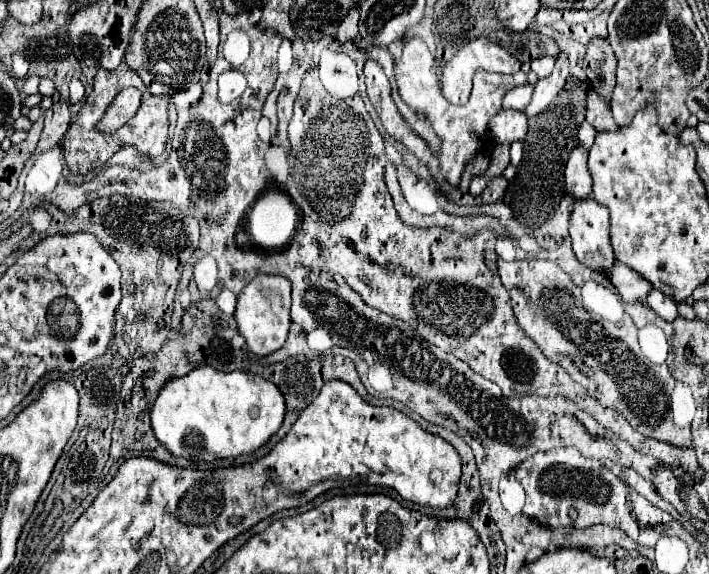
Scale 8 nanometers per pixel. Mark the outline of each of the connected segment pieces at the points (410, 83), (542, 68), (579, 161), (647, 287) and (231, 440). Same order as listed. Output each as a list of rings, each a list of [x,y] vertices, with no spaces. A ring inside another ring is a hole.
[[[411,38],[405,42],[403,56],[395,62],[395,78],[397,78],[397,88],[403,102],[411,106],[423,120],[427,120],[433,126],[439,138],[439,152],[437,152],[439,168],[441,168],[443,180],[451,184],[453,188],[459,186],[461,174],[467,168],[467,164],[473,162],[477,154],[487,152],[491,148],[489,122],[501,110],[503,96],[509,90],[527,84],[525,72],[503,76],[503,74],[491,74],[483,70],[483,72],[477,72],[477,76],[473,78],[473,92],[467,106],[455,106],[447,102],[447,98],[441,94],[439,76],[435,72],[435,60],[419,38]]]
[[[539,56],[531,62],[531,70],[539,76],[539,78],[547,78],[553,70],[553,64],[555,64],[555,58],[551,56]]]
[[[577,146],[565,166],[565,182],[571,198],[591,198],[591,174],[587,170],[587,150]]]
[[[617,262],[615,270],[611,270],[609,280],[613,282],[613,286],[617,288],[617,292],[621,294],[621,298],[629,304],[635,302],[645,302],[649,292],[651,292],[651,282],[647,282],[643,276],[635,274],[635,270],[631,270],[629,266]]]
[[[197,366],[195,370],[191,370],[191,374],[169,380],[151,408],[151,428],[155,432],[155,438],[173,456],[193,460],[195,464],[213,462],[215,458],[235,460],[237,456],[253,454],[261,446],[265,446],[273,434],[279,432],[283,420],[285,420],[285,398],[273,382],[267,382],[259,376],[239,370],[223,374],[211,366]]]

